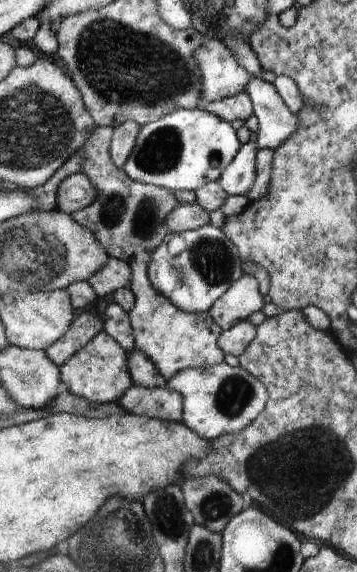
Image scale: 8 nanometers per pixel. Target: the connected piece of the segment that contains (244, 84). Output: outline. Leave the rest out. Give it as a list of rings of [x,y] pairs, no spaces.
[[[204,38],[195,57],[203,76],[201,99],[204,104],[246,92],[253,80],[253,76],[235,60],[231,50],[220,40]]]

